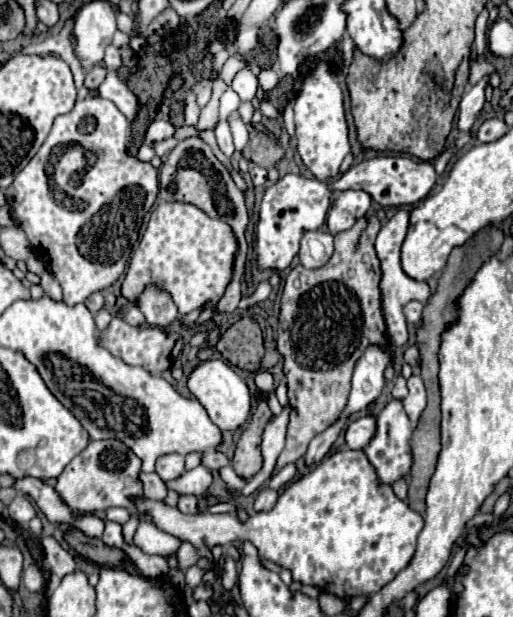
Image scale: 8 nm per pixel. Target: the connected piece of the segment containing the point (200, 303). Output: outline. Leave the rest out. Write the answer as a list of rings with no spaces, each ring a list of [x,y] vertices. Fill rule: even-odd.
[[[162,201],[152,211],[146,233],[134,251],[134,259],[130,259],[122,283],[122,297],[136,305],[144,287],[154,285],[160,287],[160,291],[170,293],[180,315],[196,309],[210,309],[222,299],[234,277],[236,251],[238,241],[228,223],[208,217],[192,203]]]

